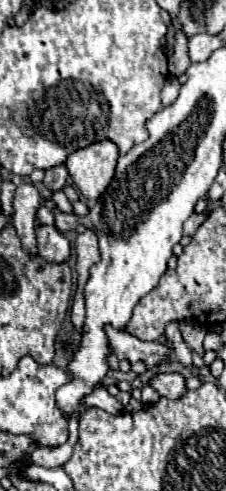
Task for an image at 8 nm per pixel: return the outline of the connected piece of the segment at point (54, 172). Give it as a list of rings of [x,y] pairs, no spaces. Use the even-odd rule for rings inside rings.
[[[58,165],[58,167],[52,167],[46,171],[46,177],[44,177],[44,185],[50,189],[50,191],[58,191],[66,185],[66,179],[68,179],[68,169],[64,165]]]

